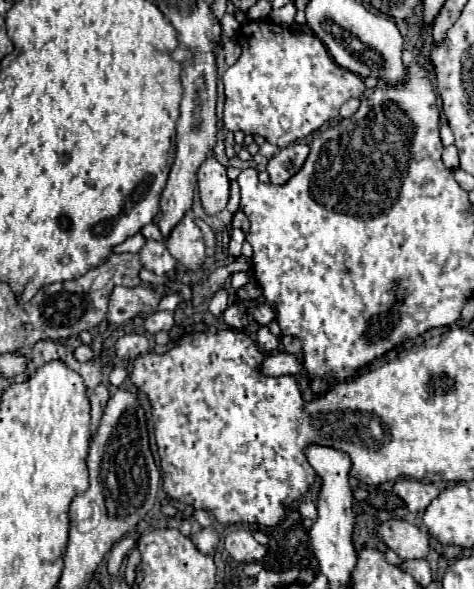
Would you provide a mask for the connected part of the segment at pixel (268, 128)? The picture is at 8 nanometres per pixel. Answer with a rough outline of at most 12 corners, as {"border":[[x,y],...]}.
{"border":[[239,28],[225,128],[287,148],[363,80],[319,38]]}

